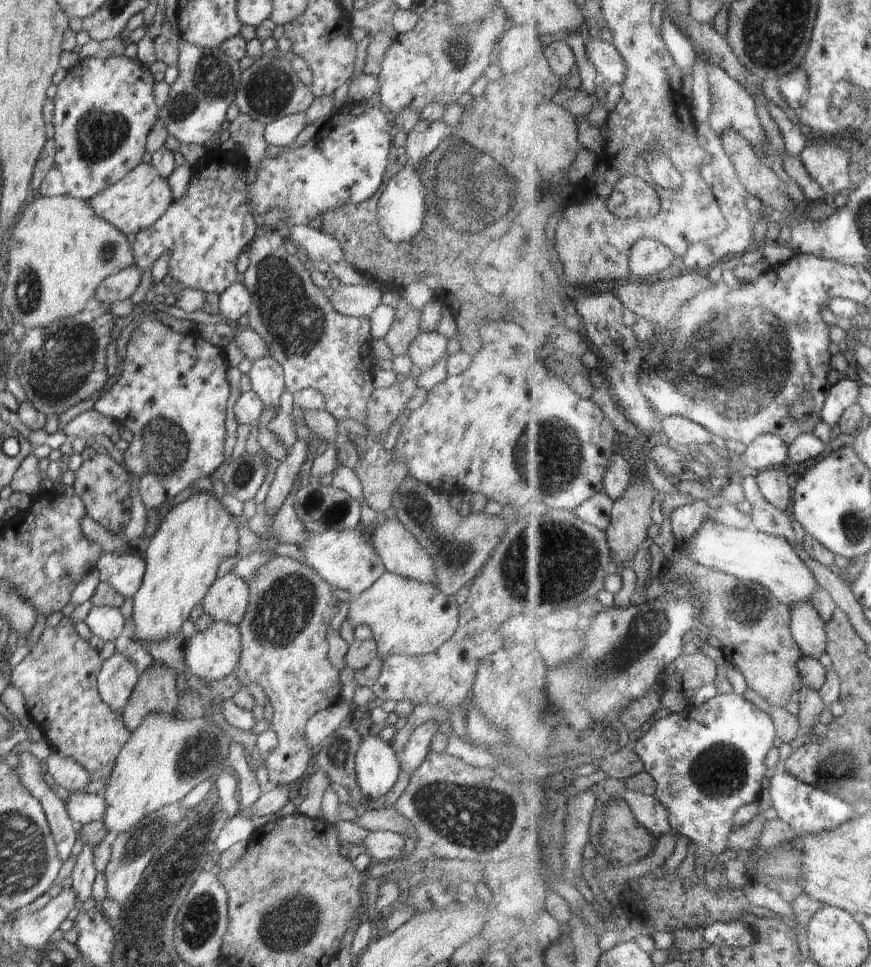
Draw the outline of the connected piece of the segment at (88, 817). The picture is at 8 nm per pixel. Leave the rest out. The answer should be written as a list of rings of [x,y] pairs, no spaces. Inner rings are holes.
[[[71,792],[65,808],[70,819],[79,827],[93,821],[101,821],[105,812],[105,801],[95,793]]]

